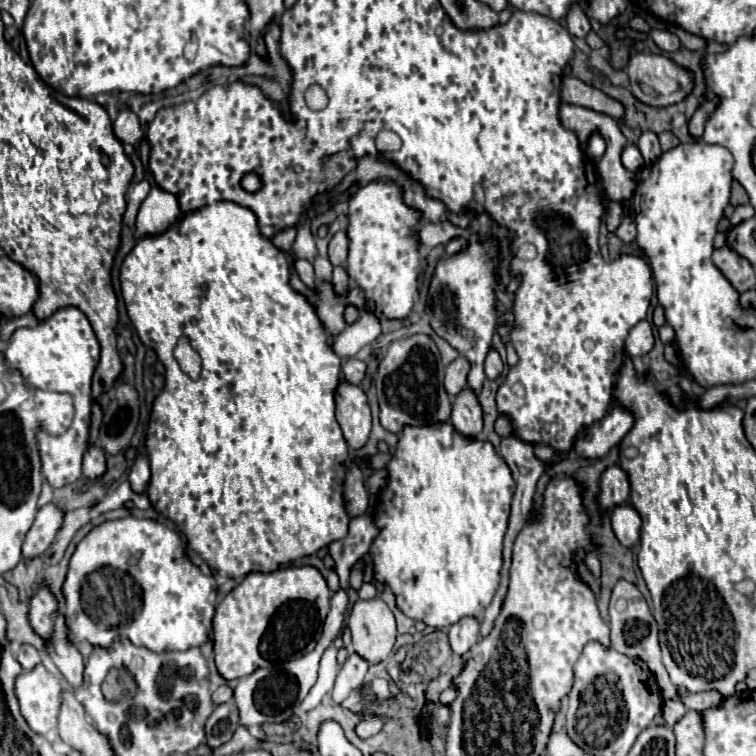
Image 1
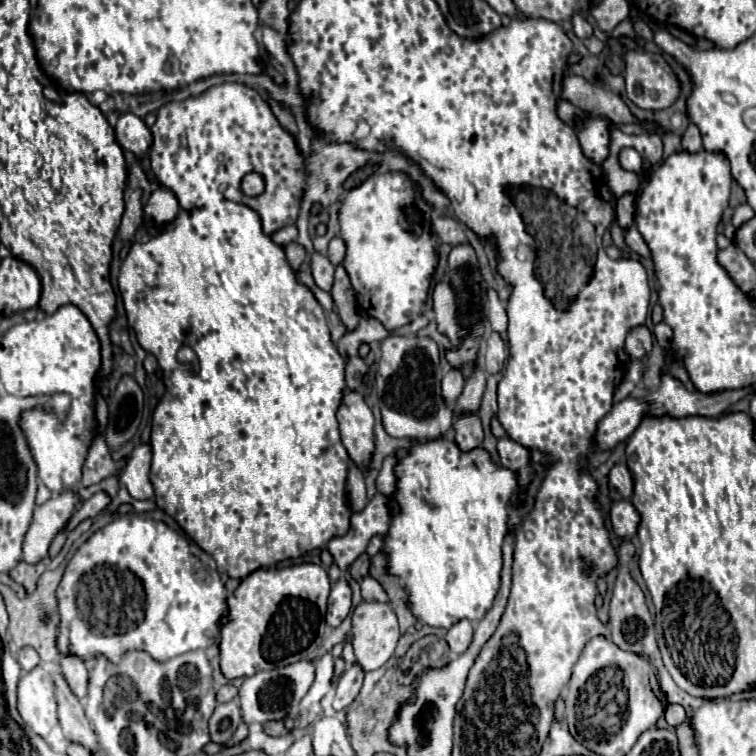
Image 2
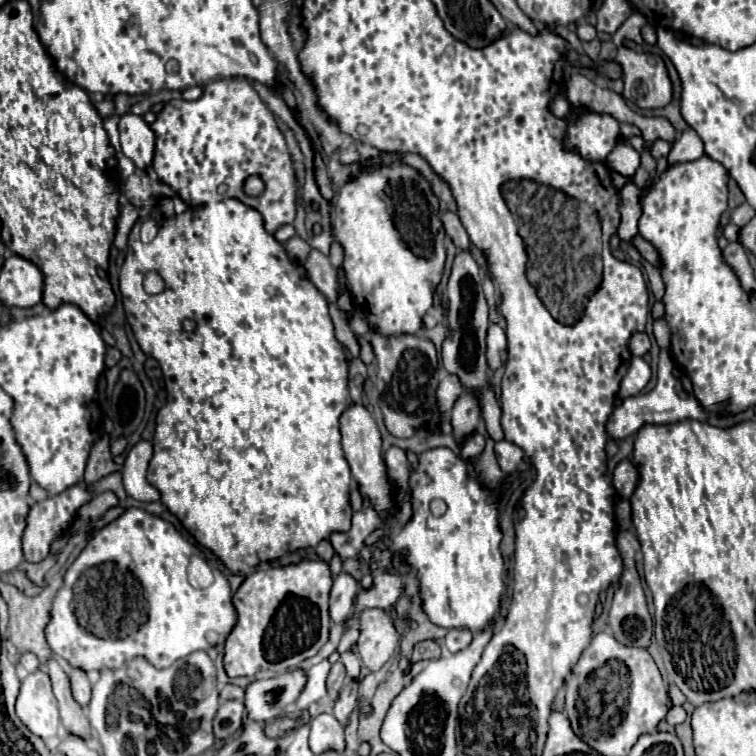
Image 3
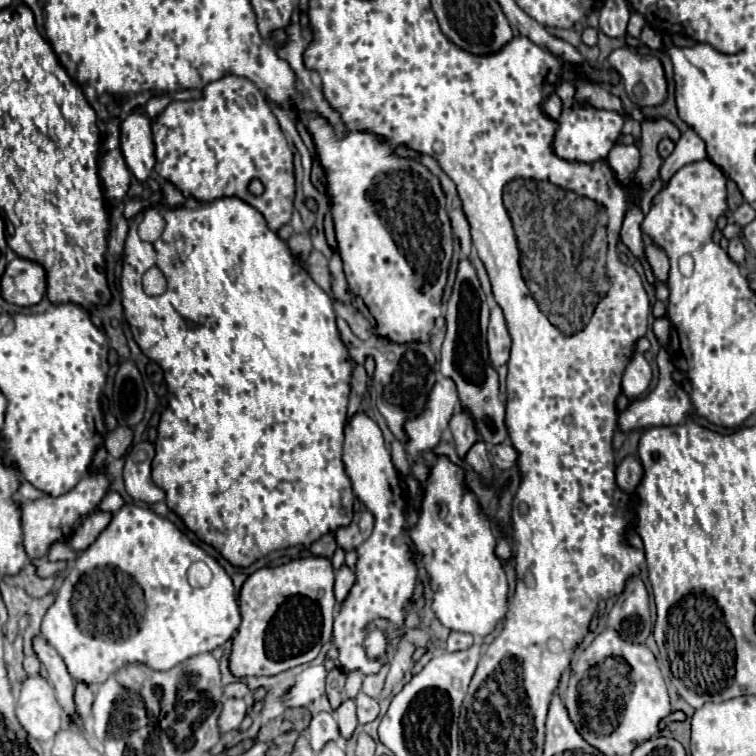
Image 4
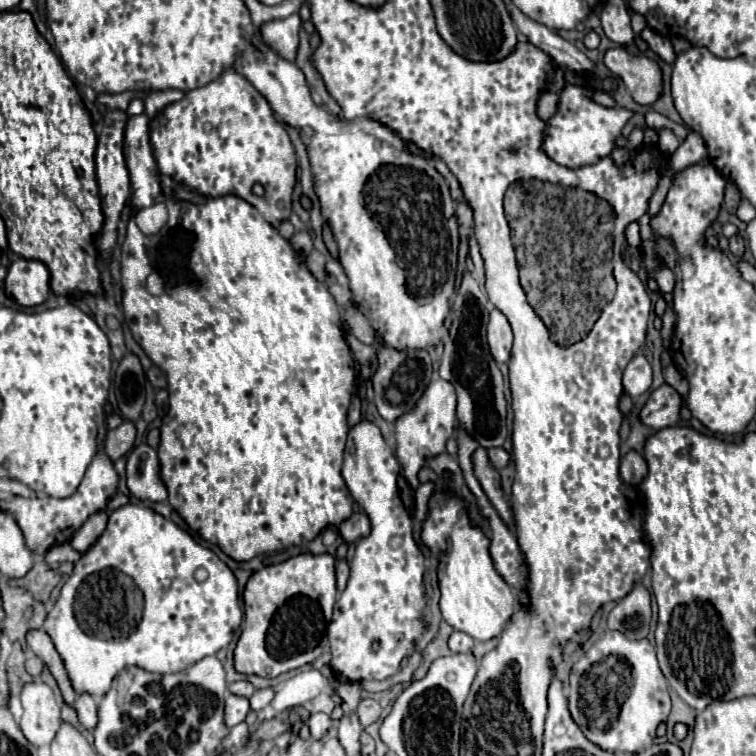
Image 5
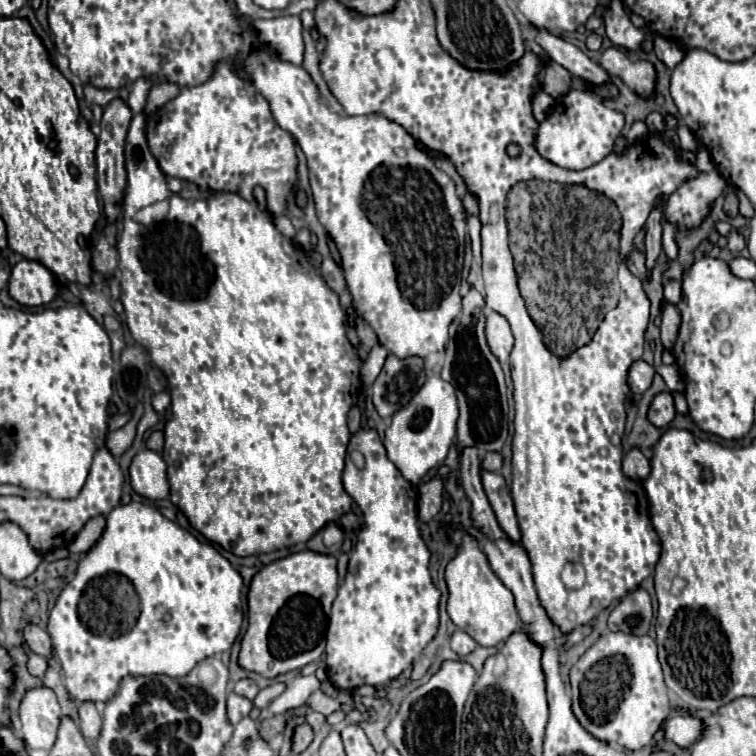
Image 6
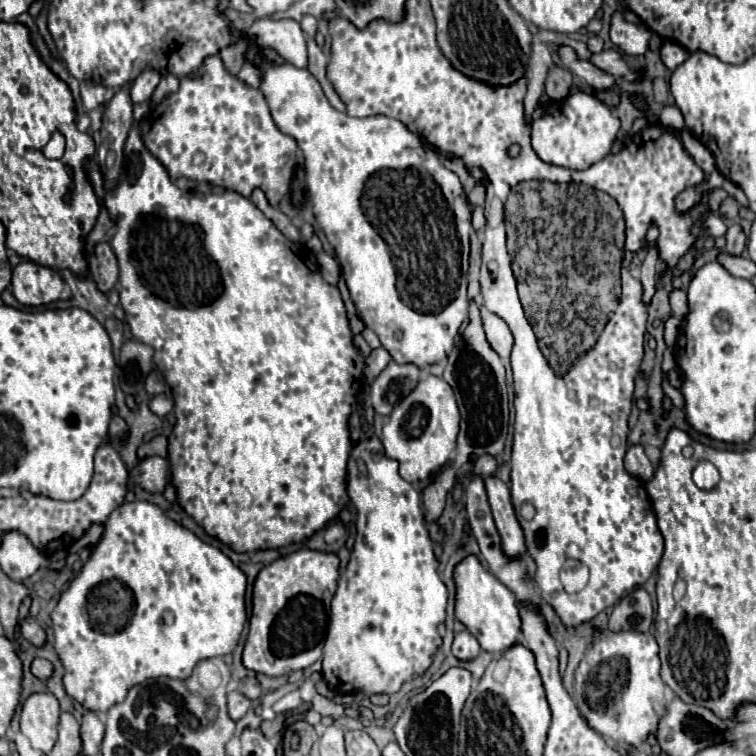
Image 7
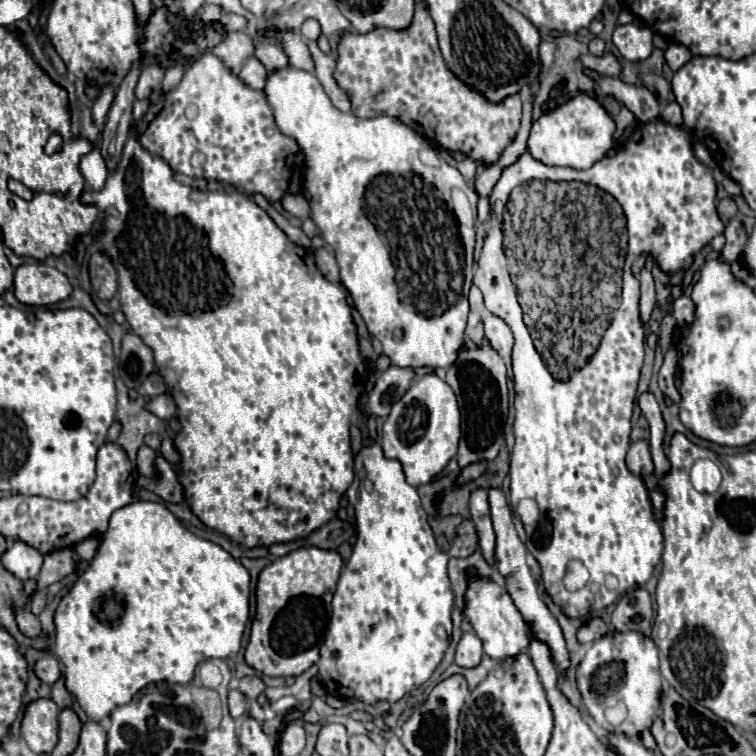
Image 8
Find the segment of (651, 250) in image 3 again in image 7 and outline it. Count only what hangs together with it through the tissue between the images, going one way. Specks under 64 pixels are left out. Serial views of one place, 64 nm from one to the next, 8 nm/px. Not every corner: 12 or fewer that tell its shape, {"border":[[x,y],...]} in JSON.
{"border":[[672,290],[670,306],[678,320],[688,316],[686,292]]}

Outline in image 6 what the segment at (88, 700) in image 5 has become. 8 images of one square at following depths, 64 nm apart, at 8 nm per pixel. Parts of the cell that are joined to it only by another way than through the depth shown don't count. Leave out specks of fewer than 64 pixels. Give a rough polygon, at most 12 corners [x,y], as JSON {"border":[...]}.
{"border":[[80,704],[80,730],[96,740],[102,718],[96,704]]}

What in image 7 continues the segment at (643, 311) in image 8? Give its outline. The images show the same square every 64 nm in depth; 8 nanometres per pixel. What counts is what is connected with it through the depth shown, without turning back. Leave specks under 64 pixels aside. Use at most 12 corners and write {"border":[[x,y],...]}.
{"border":[[650,226],[648,254],[642,262],[644,304],[652,302],[656,292],[656,238],[658,228]]}

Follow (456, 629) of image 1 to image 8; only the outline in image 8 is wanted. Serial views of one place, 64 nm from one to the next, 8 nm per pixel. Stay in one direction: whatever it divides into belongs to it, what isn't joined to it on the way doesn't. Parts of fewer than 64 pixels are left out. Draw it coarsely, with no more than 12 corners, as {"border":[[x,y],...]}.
{"border":[[466,632],[456,648],[460,668],[476,668],[482,640]]}

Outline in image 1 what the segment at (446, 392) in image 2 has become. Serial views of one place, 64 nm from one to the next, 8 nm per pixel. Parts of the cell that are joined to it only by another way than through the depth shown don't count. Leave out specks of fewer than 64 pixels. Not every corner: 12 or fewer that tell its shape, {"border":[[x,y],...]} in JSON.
{"border":[[456,358],[444,378],[450,396],[466,388],[470,364]]}

